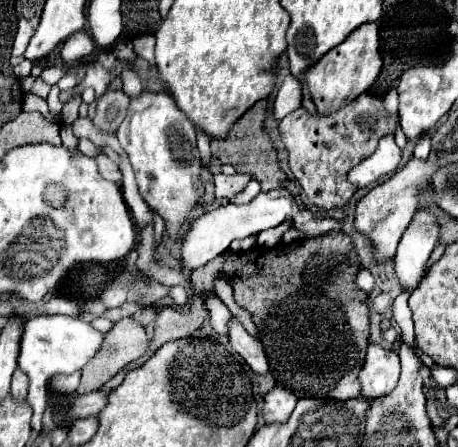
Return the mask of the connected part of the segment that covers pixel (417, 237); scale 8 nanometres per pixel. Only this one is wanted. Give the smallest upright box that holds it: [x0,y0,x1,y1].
[395,209,439,291]

